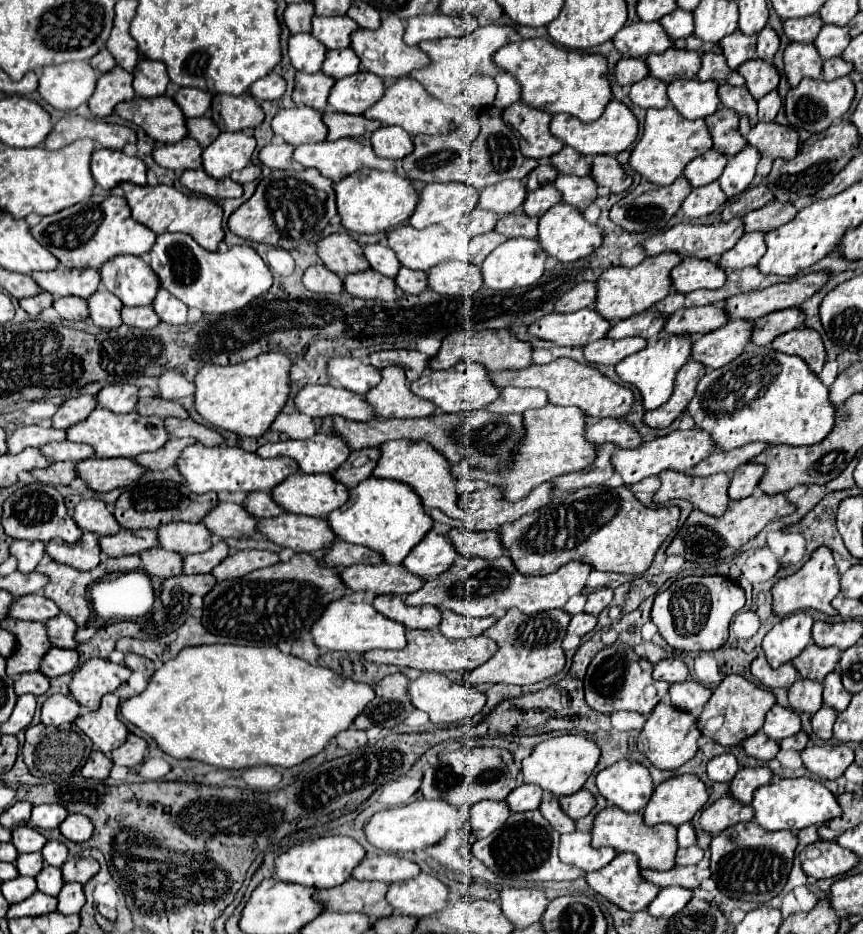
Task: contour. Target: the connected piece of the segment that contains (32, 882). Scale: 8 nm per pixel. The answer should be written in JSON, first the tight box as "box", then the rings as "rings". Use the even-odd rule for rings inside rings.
{"box":[1,876,37,904],"rings":[[[19,876],[15,880],[3,882],[3,886],[1,886],[1,894],[11,904],[17,904],[17,902],[29,898],[33,892],[37,892],[37,880],[35,878],[29,878],[29,876]]]}

